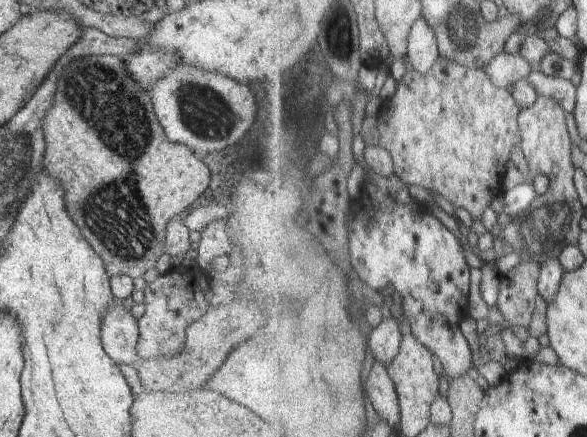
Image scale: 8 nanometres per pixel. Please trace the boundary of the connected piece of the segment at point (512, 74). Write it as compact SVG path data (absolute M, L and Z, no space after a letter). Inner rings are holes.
M501 53L487 67L488 73L497 86L501 88L515 87L520 80L527 79L532 72L540 68L539 60L529 60L522 54Z

